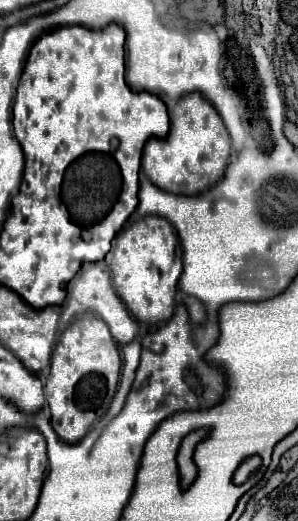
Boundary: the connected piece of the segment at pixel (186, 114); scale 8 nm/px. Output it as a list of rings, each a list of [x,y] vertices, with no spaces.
[[[186,94],[172,110],[170,132],[166,138],[150,138],[142,154],[144,174],[162,190],[172,194],[198,194],[218,182],[230,156],[230,136],[220,114],[202,98],[202,94]]]

